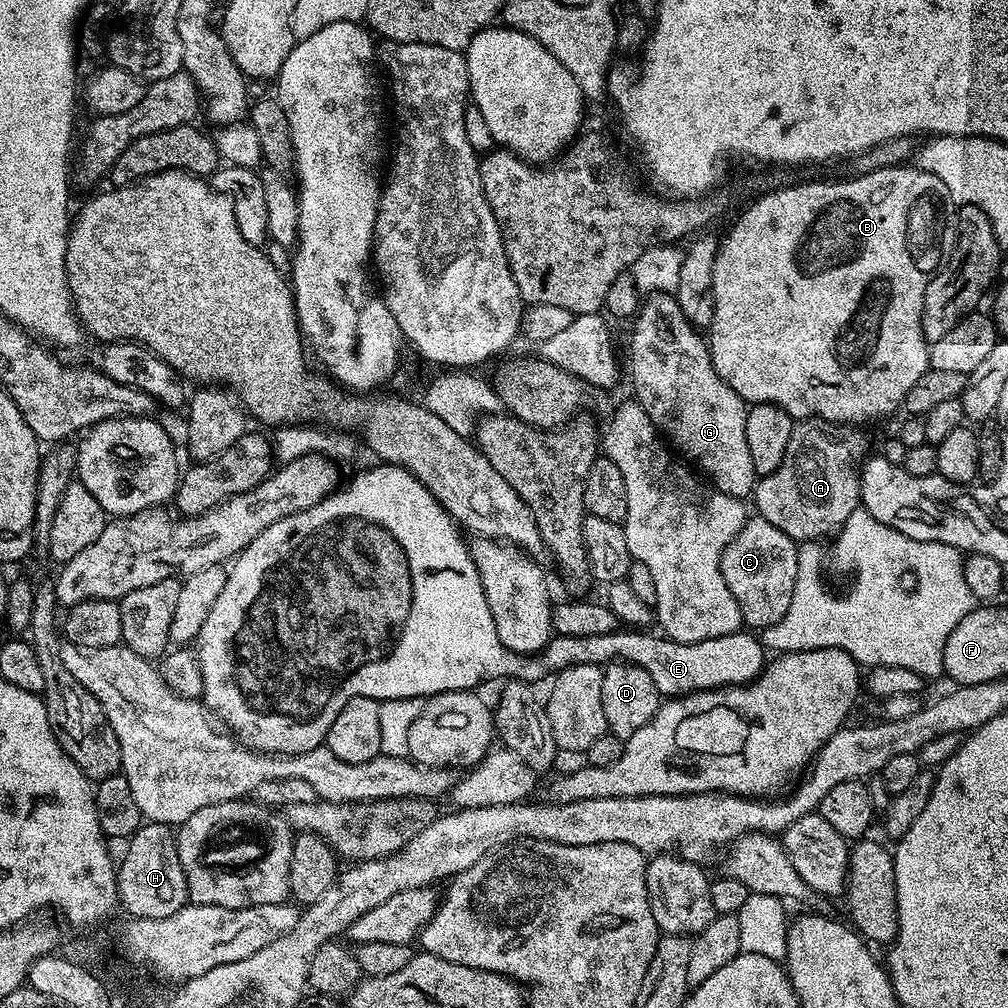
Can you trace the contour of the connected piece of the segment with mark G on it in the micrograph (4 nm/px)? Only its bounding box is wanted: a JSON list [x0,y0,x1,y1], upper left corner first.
[632,294,758,498]

